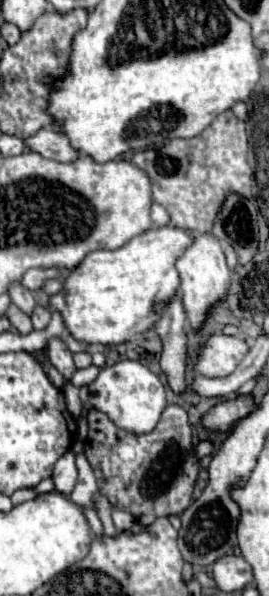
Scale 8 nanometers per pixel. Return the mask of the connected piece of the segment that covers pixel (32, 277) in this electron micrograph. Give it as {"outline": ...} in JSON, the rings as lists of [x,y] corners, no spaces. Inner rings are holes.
{"outline":[[[30,268],[30,270],[24,274],[22,284],[24,284],[24,280],[26,280],[24,288],[28,288],[28,290],[38,290],[38,288],[44,286],[46,280],[58,278],[58,276],[60,276],[60,270],[58,270],[58,268]]]}

